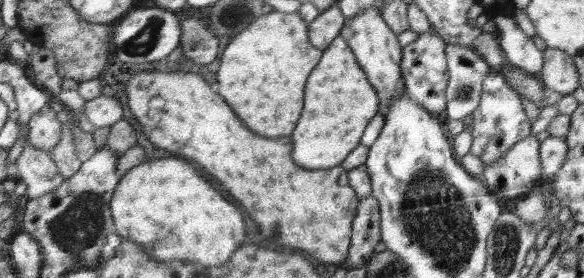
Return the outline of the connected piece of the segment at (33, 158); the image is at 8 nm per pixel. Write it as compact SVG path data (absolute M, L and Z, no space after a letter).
M19 118L16 122L19 124L19 137L26 134L24 149L16 161L16 178L27 184L26 196L36 200L50 192L56 192L65 179L58 173L57 166L48 152L29 145L29 127L19 122Z

